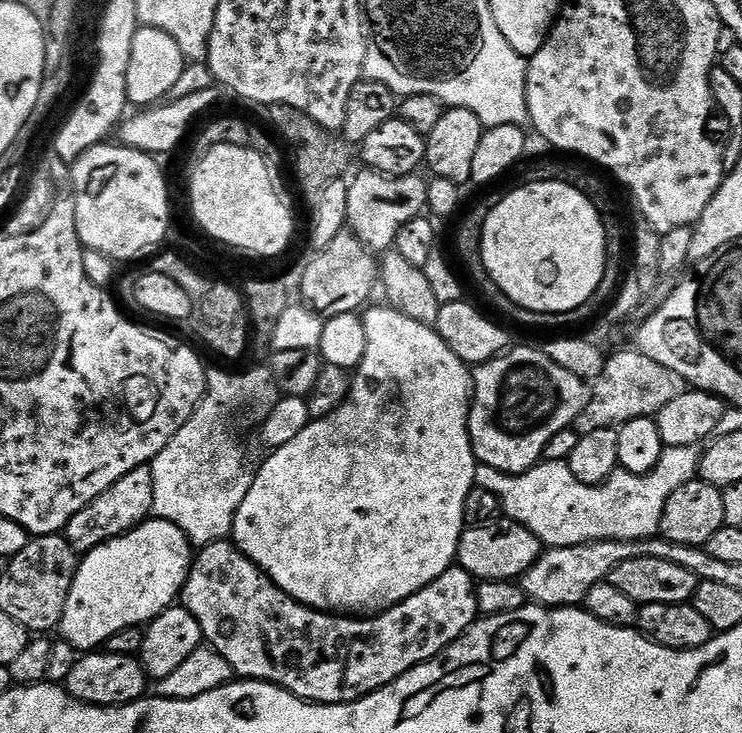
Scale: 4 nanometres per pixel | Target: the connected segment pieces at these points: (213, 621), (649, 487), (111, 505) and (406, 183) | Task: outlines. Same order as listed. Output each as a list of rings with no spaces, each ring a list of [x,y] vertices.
[[[219,540],[205,544],[195,553],[184,583],[183,607],[198,622],[204,640],[232,667],[237,677],[277,684],[310,704],[353,704],[371,692],[392,684],[414,666],[425,664],[459,640],[478,619],[477,581],[465,568],[453,566],[418,594],[406,598],[387,612],[371,618],[345,618],[340,614],[317,612],[299,604],[282,591],[235,543]]]
[[[695,444],[665,447],[662,458],[653,472],[639,476],[633,472],[617,470],[603,484],[578,482],[578,478],[574,478],[567,460],[544,460],[520,476],[511,476],[509,472],[499,472],[490,466],[477,463],[476,484],[490,490],[490,494],[494,494],[500,499],[503,515],[507,519],[526,526],[526,530],[533,532],[540,539],[541,545],[548,548],[597,544],[600,540],[639,542],[651,540],[659,533],[666,502],[682,485],[693,483],[697,479],[701,455],[701,449]]]
[[[151,467],[130,470],[130,474],[118,478],[118,482],[110,486],[110,490],[103,492],[97,500],[90,502],[85,508],[78,510],[74,518],[70,518],[70,522],[64,527],[62,533],[64,539],[70,542],[70,546],[76,553],[87,554],[99,544],[105,544],[115,536],[122,536],[125,532],[132,531],[152,516],[153,486]]]
[[[363,171],[351,177],[348,186],[347,227],[373,254],[383,254],[395,245],[402,226],[421,219],[428,206],[428,180],[420,177],[420,174],[386,176],[383,172]]]

